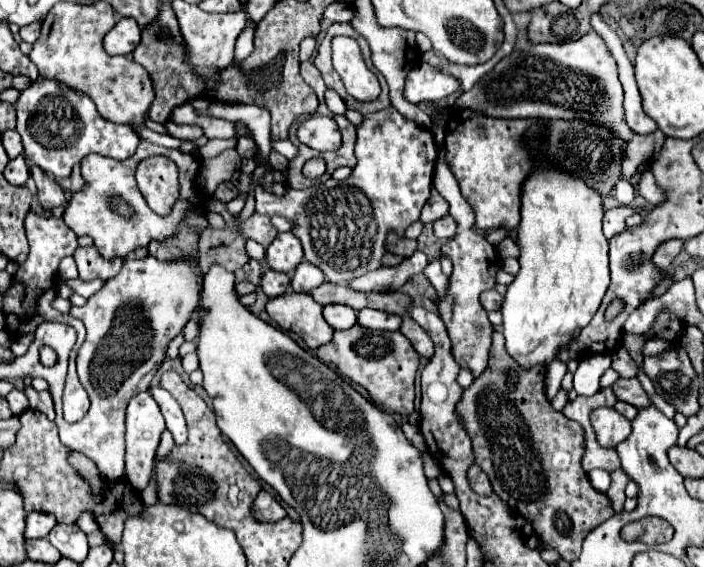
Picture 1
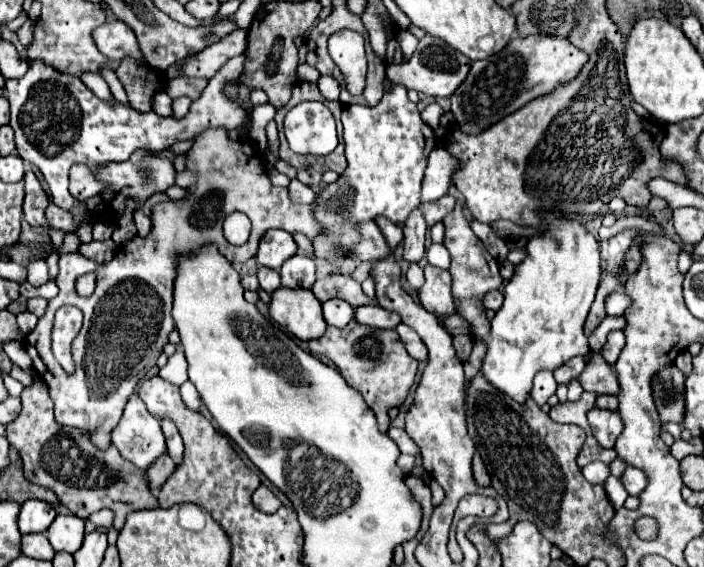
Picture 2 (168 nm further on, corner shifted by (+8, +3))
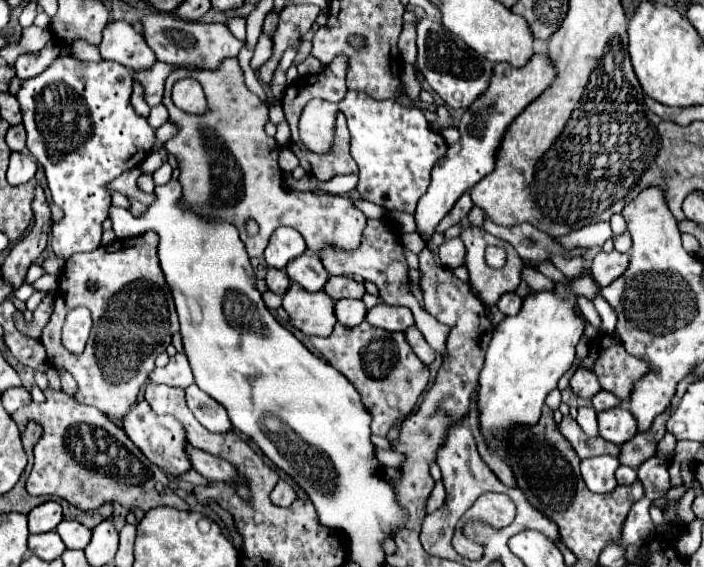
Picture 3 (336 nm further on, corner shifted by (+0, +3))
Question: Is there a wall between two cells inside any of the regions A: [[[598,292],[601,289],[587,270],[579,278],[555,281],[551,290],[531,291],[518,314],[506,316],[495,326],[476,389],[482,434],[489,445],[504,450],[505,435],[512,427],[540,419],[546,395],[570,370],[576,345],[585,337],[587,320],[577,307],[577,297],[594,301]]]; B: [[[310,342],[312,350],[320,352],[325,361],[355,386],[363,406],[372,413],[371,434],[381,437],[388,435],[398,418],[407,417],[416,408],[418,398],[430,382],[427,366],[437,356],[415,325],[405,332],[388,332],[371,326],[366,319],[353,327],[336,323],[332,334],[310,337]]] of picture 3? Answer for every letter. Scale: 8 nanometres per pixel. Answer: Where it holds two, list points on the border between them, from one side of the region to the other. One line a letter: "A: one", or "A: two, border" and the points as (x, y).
A: one
B: two, border (405, 332), (404, 336), (407, 344), (413, 353), (427, 365)

